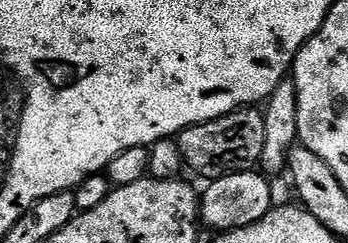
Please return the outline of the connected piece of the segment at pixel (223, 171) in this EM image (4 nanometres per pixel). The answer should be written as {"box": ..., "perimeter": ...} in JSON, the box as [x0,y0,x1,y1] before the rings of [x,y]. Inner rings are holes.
{"box":[176,106,264,181],"perimeter":[[[257,106],[239,107],[237,111],[216,117],[207,123],[186,127],[176,136],[182,162],[206,181],[213,181],[241,171],[253,171],[264,153],[264,117]]]}

